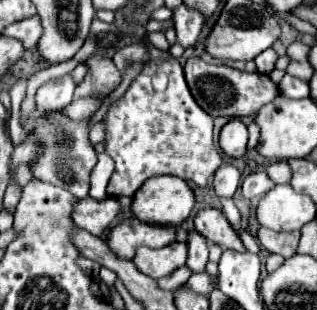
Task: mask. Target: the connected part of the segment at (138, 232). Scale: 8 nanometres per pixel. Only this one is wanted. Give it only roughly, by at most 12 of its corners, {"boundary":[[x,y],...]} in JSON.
{"boundary":[[136,217],[120,221],[106,243],[120,259],[138,247],[160,249],[176,241],[176,227]]}

